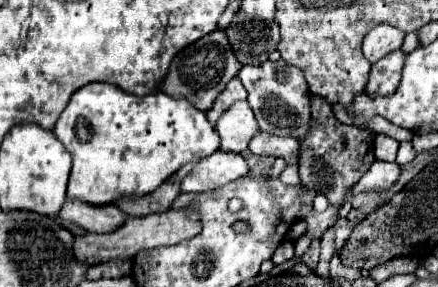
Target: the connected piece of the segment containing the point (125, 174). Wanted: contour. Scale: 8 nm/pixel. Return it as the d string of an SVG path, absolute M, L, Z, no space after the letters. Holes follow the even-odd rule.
M105 82L87 84L77 90L55 124L53 134L73 156L67 198L91 206L147 196L183 164L219 150L219 134L207 122L207 114L195 110L185 98L175 100L163 92L133 96ZM79 122L87 124L89 140L77 136Z

